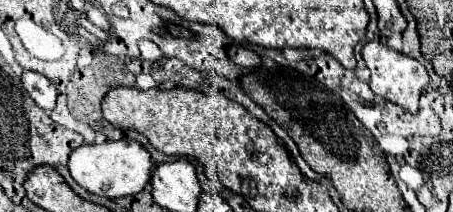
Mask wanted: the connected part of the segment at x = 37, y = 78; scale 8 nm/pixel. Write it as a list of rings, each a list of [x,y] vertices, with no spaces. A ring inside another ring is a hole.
[[[22,71],[22,85],[38,107],[42,107],[44,111],[54,109],[58,93],[56,93],[56,87],[52,85],[52,81],[48,81],[44,75],[40,75],[36,71]]]

